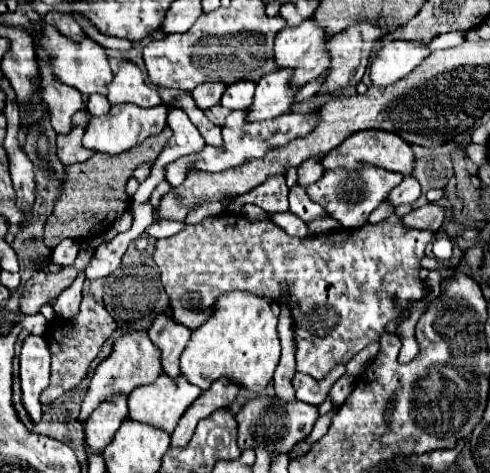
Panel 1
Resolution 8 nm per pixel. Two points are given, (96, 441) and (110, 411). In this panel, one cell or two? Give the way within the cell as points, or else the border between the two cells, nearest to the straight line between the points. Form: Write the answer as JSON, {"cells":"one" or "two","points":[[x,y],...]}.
{"cells":"one","points":[[104,428]]}

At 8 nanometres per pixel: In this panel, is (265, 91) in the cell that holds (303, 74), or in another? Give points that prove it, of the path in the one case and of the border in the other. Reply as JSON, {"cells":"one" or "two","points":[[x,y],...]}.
{"cells":"two","points":[[277,68],[293,70],[293,77],[290,81],[290,85],[294,86],[295,88],[301,88]]}

